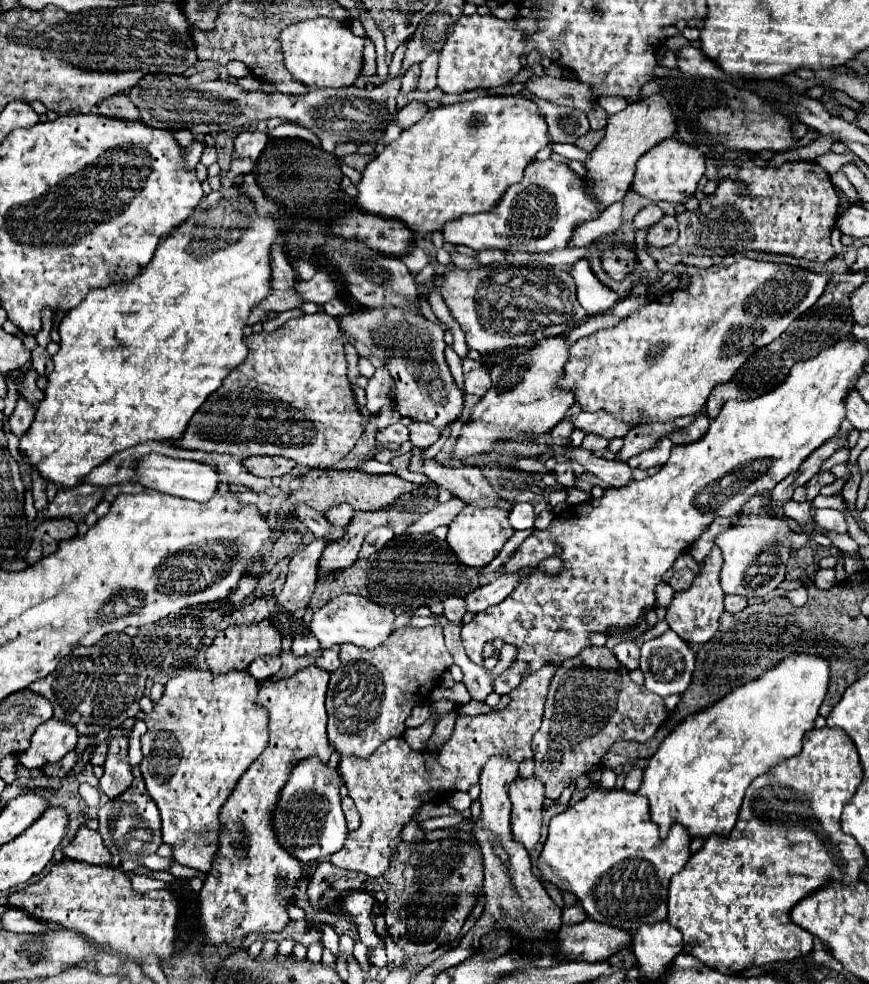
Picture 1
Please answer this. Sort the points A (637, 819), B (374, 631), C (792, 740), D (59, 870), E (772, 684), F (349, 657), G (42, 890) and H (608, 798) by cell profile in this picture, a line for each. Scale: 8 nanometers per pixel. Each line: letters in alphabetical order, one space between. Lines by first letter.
A H
B
C E
D G
F

